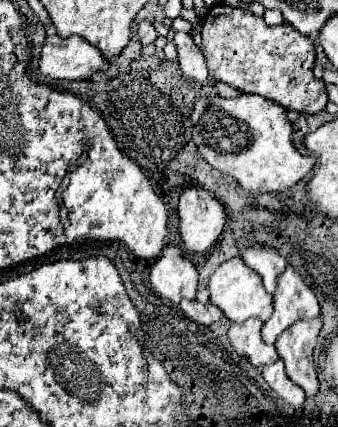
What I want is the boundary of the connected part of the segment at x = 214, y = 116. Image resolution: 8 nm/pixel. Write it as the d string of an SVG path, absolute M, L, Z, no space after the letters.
M240 94L236 98L200 98L192 110L192 140L198 146L200 156L210 166L224 174L230 174L242 188L250 192L284 192L306 178L316 162L314 158L304 158L292 144L292 124L286 116L286 110L254 94Z

